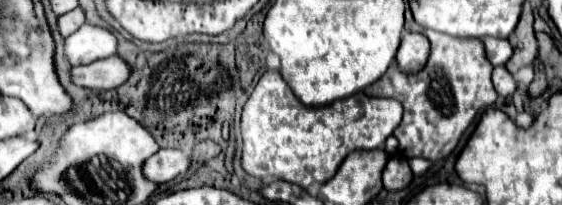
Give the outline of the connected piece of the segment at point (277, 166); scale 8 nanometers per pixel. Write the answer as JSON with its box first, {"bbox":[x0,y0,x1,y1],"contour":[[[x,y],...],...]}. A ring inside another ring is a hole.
{"bbox":[241,69,403,189],"contour":[[[267,69],[257,87],[253,89],[249,101],[243,107],[243,117],[241,117],[241,131],[243,131],[243,169],[259,179],[269,179],[269,177],[279,177],[283,181],[295,183],[303,189],[307,189],[311,183],[319,181],[325,183],[329,181],[343,159],[357,151],[357,149],[375,149],[383,147],[385,139],[395,131],[395,127],[401,123],[403,107],[395,99],[383,99],[383,97],[367,97],[363,91],[339,99],[331,105],[323,107],[305,107],[291,91],[287,83],[283,83],[283,77],[275,69]]]}

